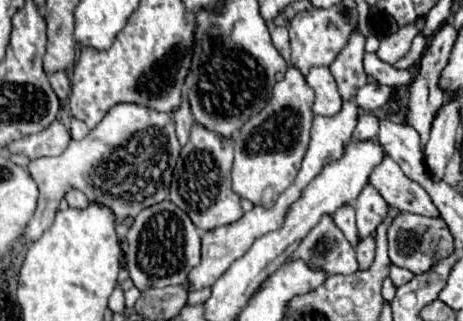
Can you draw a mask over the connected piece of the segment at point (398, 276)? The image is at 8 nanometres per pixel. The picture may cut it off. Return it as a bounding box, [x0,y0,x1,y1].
[389,266,413,286]

